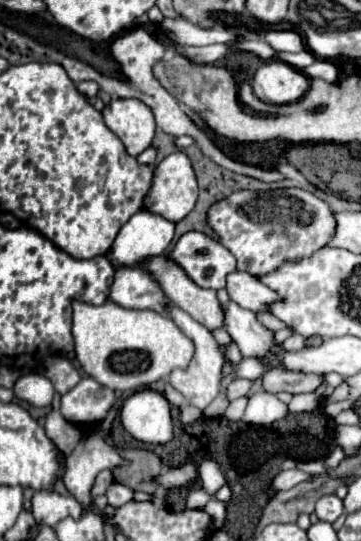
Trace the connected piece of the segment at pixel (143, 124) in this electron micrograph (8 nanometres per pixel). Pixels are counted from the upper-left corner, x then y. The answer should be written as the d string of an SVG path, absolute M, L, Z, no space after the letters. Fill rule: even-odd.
M117 99L101 111L105 125L121 139L127 153L137 157L145 151L155 135L155 119L147 105L135 99Z

